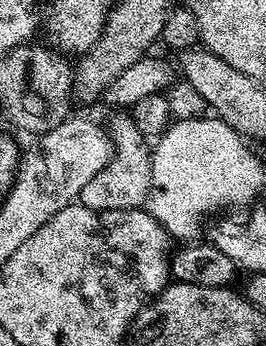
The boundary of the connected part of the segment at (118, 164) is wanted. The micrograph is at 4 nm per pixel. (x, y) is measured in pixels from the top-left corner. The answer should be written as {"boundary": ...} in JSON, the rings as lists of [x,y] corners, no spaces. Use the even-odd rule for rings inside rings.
{"boundary":[[[120,116],[124,117],[116,117],[106,125],[114,146],[112,161],[102,171],[98,171],[98,175],[94,175],[94,179],[90,179],[90,183],[86,183],[86,187],[82,187],[78,198],[79,204],[90,207],[94,211],[138,209],[148,199],[152,154],[142,131],[138,131],[138,127],[134,127],[131,116]]]}

